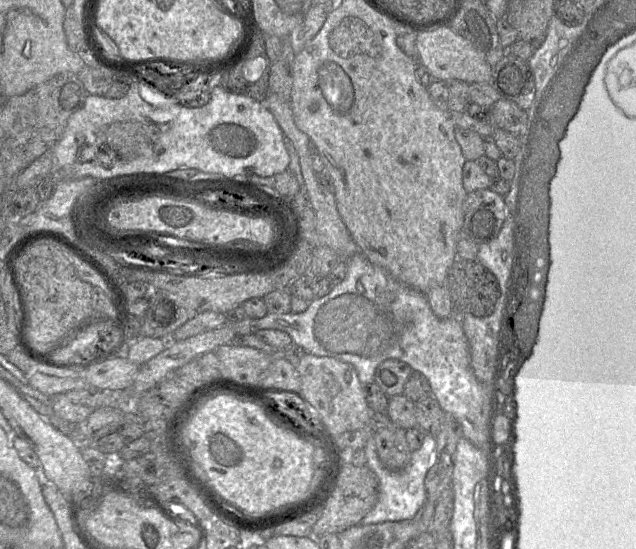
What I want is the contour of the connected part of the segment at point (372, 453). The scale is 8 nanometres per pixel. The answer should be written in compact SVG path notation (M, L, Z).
M432 435L424 437L421 447L411 453L409 464L402 470L393 471L388 469L380 461L374 436L370 437L364 447L366 465L376 473L380 481L379 498L374 508L362 519L360 524L378 524L388 521L412 520L421 507L428 500L428 493L425 487L425 479L428 471L436 462L437 444L436 438Z

